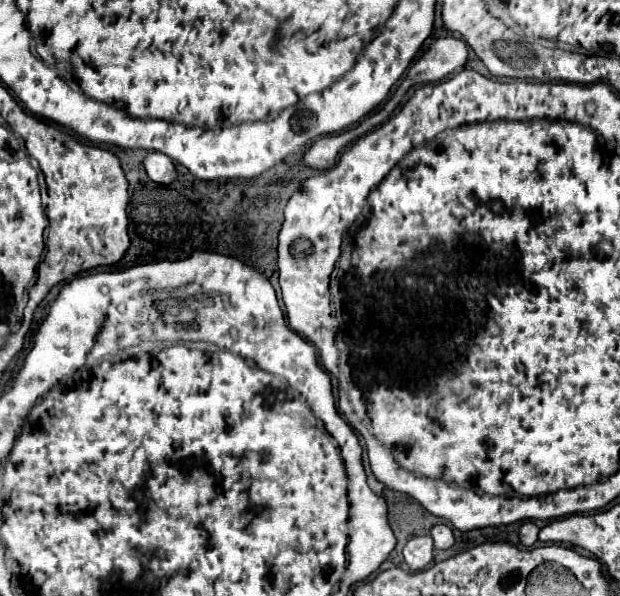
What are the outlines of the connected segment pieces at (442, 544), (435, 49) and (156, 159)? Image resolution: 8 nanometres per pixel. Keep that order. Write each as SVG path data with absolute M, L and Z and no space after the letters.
M445 524L433 526L433 528L431 528L431 536L433 536L433 540L435 540L435 548L437 548L437 550L447 550L447 548L451 548L453 542L455 542L451 528L445 526Z
M439 38L429 50L415 60L415 64L407 70L405 76L419 76L419 84L439 82L449 76L453 70L461 68L467 60L467 46L457 38Z
M159 152L147 154L143 160L143 166L147 176L157 184L171 184L175 180L175 174L177 174L175 166L171 158L167 158L165 154L159 154Z

